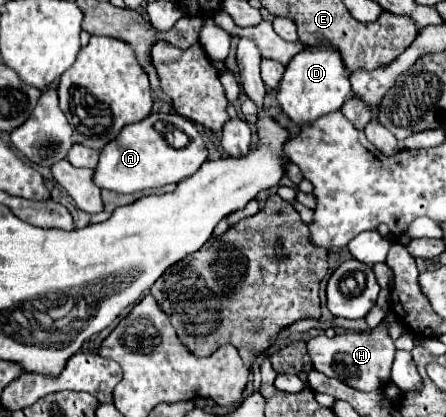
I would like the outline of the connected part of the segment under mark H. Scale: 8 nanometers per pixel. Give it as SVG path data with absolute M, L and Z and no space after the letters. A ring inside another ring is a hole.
M394 313L386 315L386 321L382 321L372 333L342 333L332 339L326 335L314 337L308 341L308 353L314 363L314 369L344 381L346 385L358 389L358 391L380 391L384 389L386 381L390 381L390 367L394 359L394 341L388 335L388 325L394 321Z

